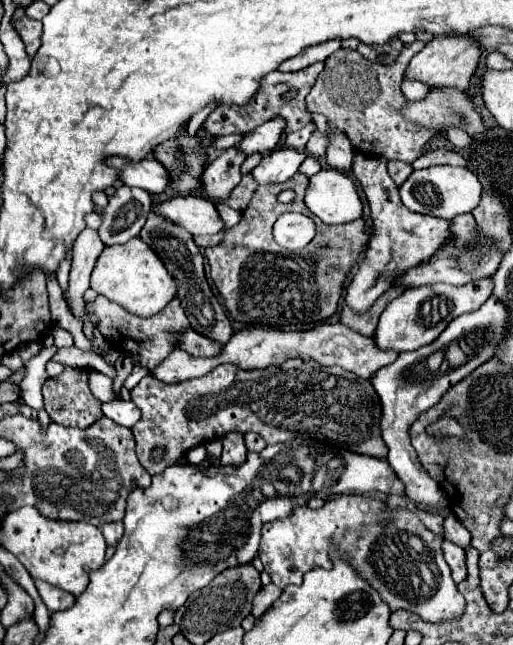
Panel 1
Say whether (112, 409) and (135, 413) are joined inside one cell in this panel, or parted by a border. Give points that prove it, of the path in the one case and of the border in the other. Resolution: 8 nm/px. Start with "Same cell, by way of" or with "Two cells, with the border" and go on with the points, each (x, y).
Same cell, by way of (123, 411), (135, 414)

